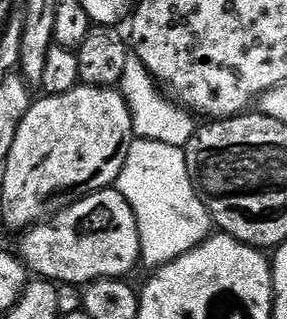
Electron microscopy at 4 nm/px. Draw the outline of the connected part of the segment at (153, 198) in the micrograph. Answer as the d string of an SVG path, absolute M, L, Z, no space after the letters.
M149 139L129 143L127 160L123 164L115 188L131 204L139 228L141 262L160 268L191 252L214 229L213 218L193 187L187 172L187 160L182 147L152 142Z

